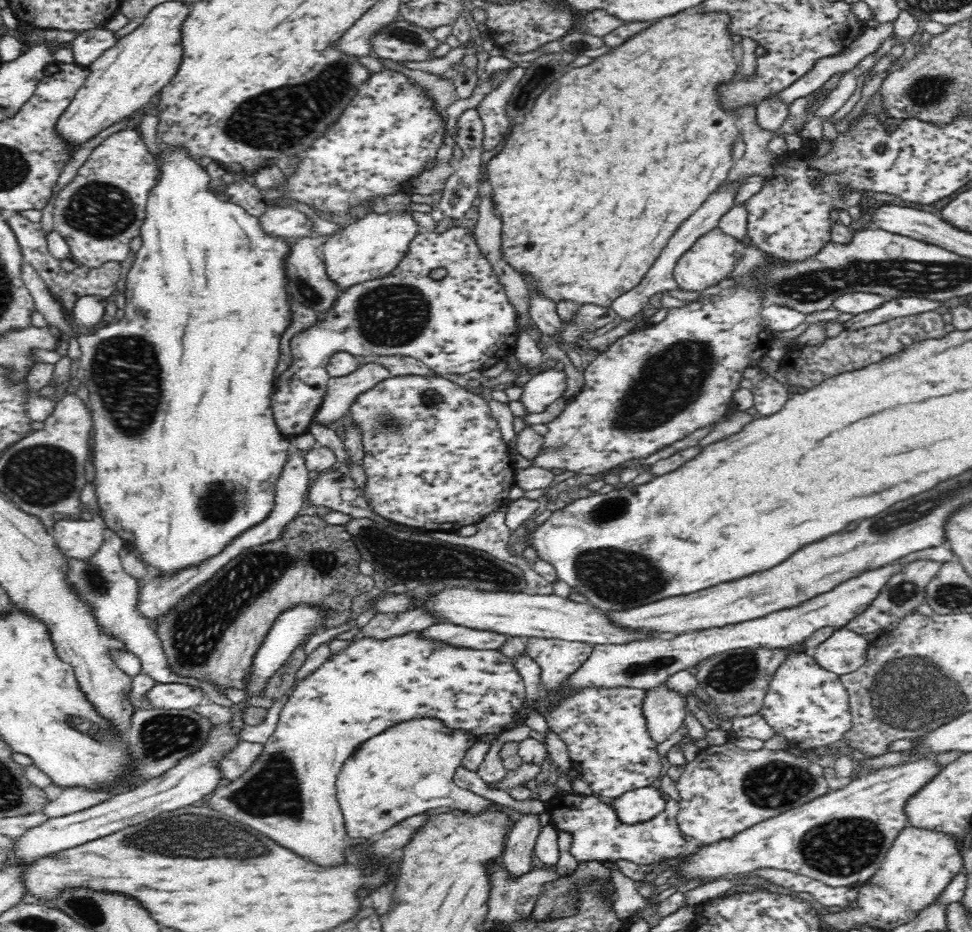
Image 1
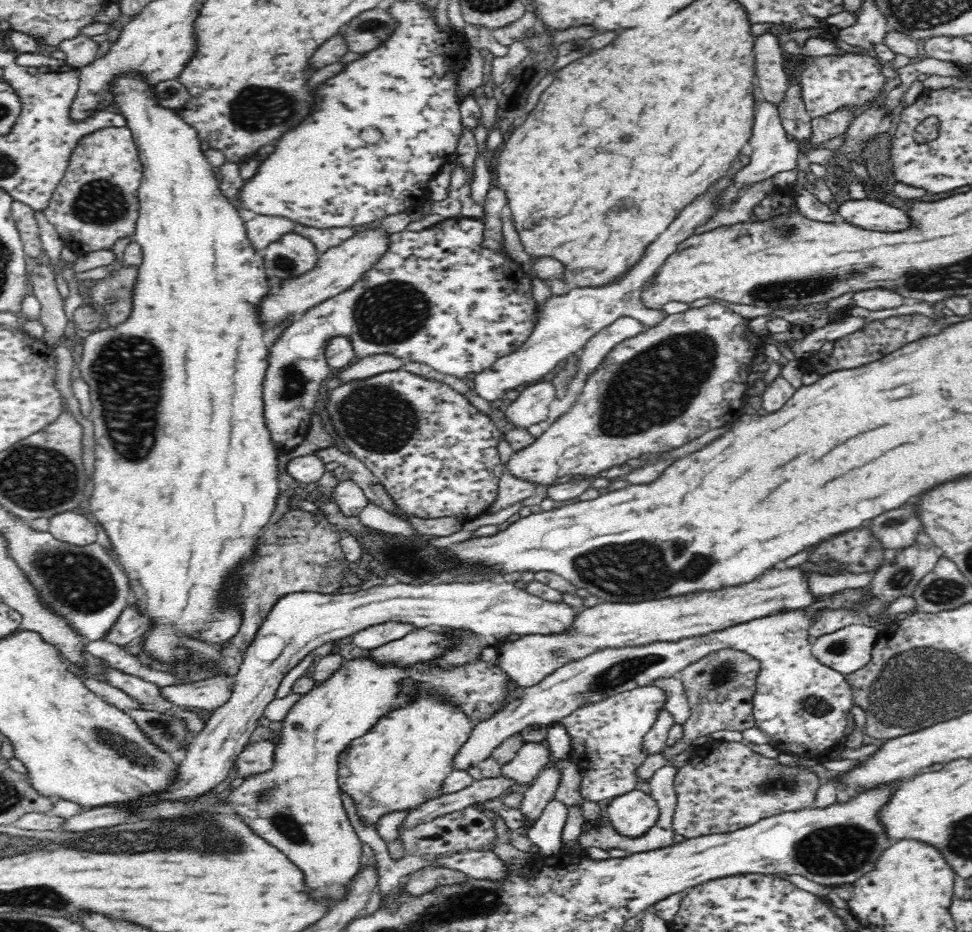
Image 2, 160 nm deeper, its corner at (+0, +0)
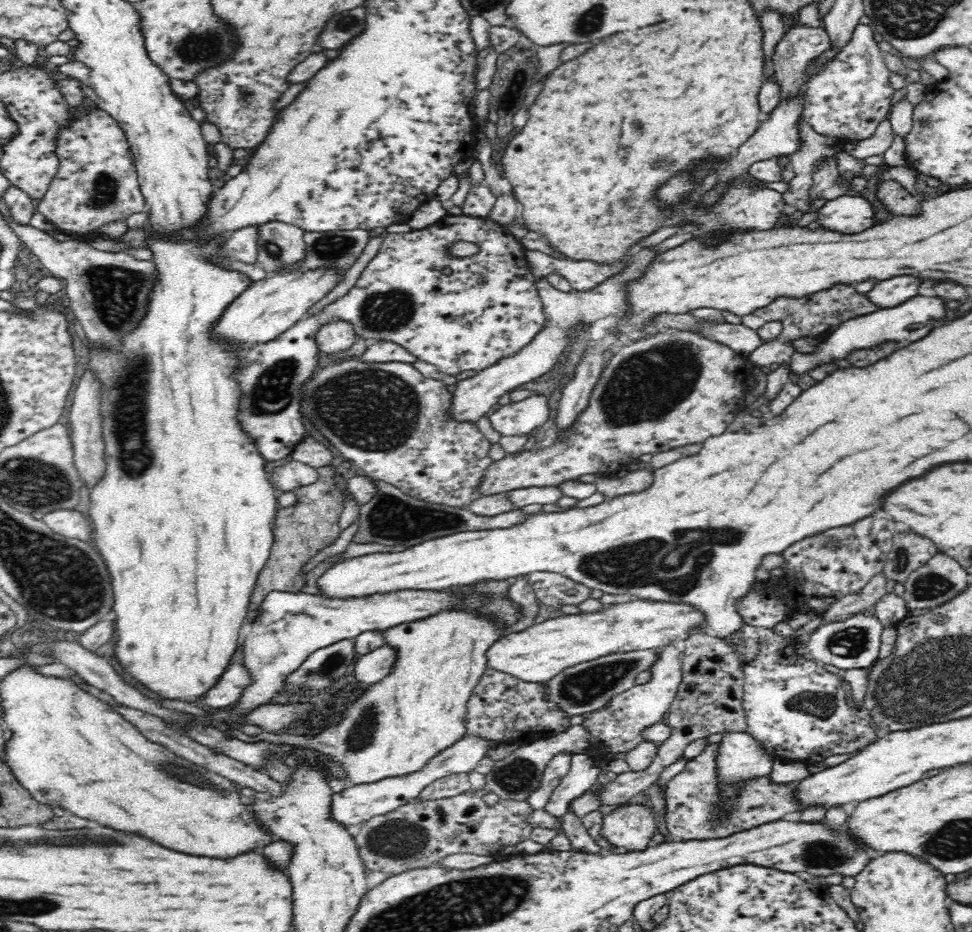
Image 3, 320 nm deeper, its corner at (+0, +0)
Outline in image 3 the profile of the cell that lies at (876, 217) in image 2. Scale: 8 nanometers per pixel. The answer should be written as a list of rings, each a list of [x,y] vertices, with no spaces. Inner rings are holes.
[[[859,194],[839,196],[827,201],[819,210],[815,223],[838,232],[859,233],[878,224],[874,206]]]

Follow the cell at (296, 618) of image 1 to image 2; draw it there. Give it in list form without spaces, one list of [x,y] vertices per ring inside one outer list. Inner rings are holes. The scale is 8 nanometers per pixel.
[[[452,582],[450,584],[400,584],[377,585],[367,590],[359,590],[354,593],[320,594],[318,592],[294,592],[284,598],[280,598],[274,608],[270,610],[268,618],[264,620],[254,643],[250,644],[242,664],[232,682],[232,692],[229,699],[204,717],[203,727],[193,735],[189,745],[176,758],[177,767],[171,781],[162,789],[162,792],[144,794],[134,804],[132,802],[120,802],[120,804],[103,804],[85,808],[75,815],[66,817],[64,824],[59,828],[60,832],[92,832],[100,828],[118,826],[124,822],[130,822],[138,810],[156,806],[162,802],[192,802],[200,796],[205,796],[214,790],[218,784],[222,784],[228,778],[228,772],[235,760],[246,747],[252,732],[258,726],[258,719],[262,716],[266,706],[275,699],[276,690],[286,674],[299,664],[302,659],[320,646],[329,648],[334,642],[339,642],[348,636],[356,634],[359,630],[370,625],[380,624],[386,621],[408,622],[417,628],[446,628],[469,631],[482,638],[487,646],[497,647],[504,642],[510,634],[518,634],[520,638],[532,634],[549,636],[554,634],[566,634],[582,608],[574,607],[563,602],[548,602],[528,593],[525,589],[519,589],[512,583],[505,582]]]

